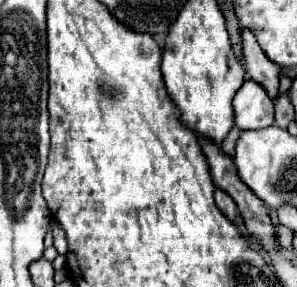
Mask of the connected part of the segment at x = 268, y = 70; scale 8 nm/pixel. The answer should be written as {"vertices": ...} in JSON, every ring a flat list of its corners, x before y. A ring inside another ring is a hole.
{"vertices":[[241,28,241,50,243,50,243,66,247,70,247,76,253,78,255,82,259,82,267,94,271,98,275,98,277,94,277,86,279,86,279,66,275,66,275,62,271,62,261,46,257,44,255,36,247,30]]}

